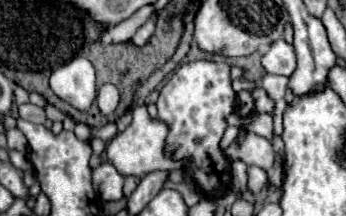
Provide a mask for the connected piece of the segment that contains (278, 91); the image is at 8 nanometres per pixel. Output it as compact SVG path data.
M266 75L262 79L262 87L266 89L266 93L276 101L276 135L282 135L282 115L284 115L284 109L286 109L286 101L284 101L284 93L286 93L286 83L288 83L288 77L280 77L280 75Z

